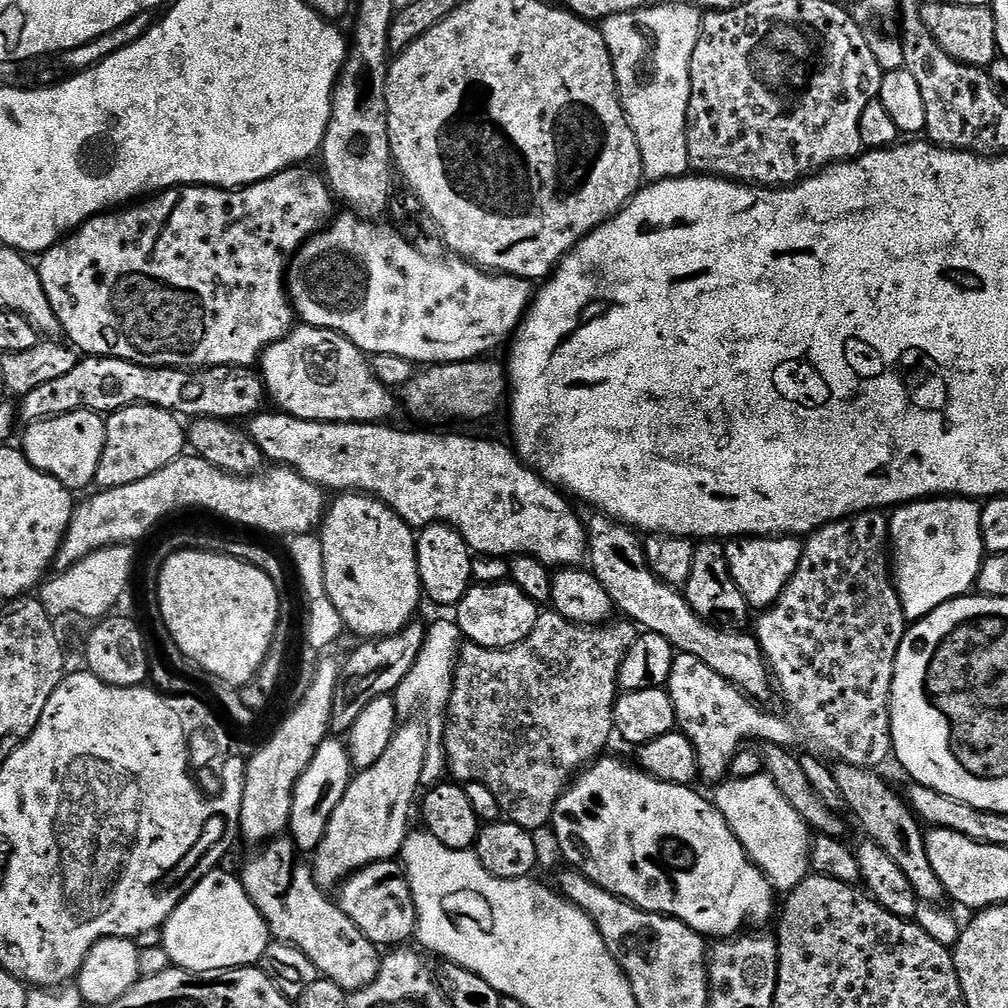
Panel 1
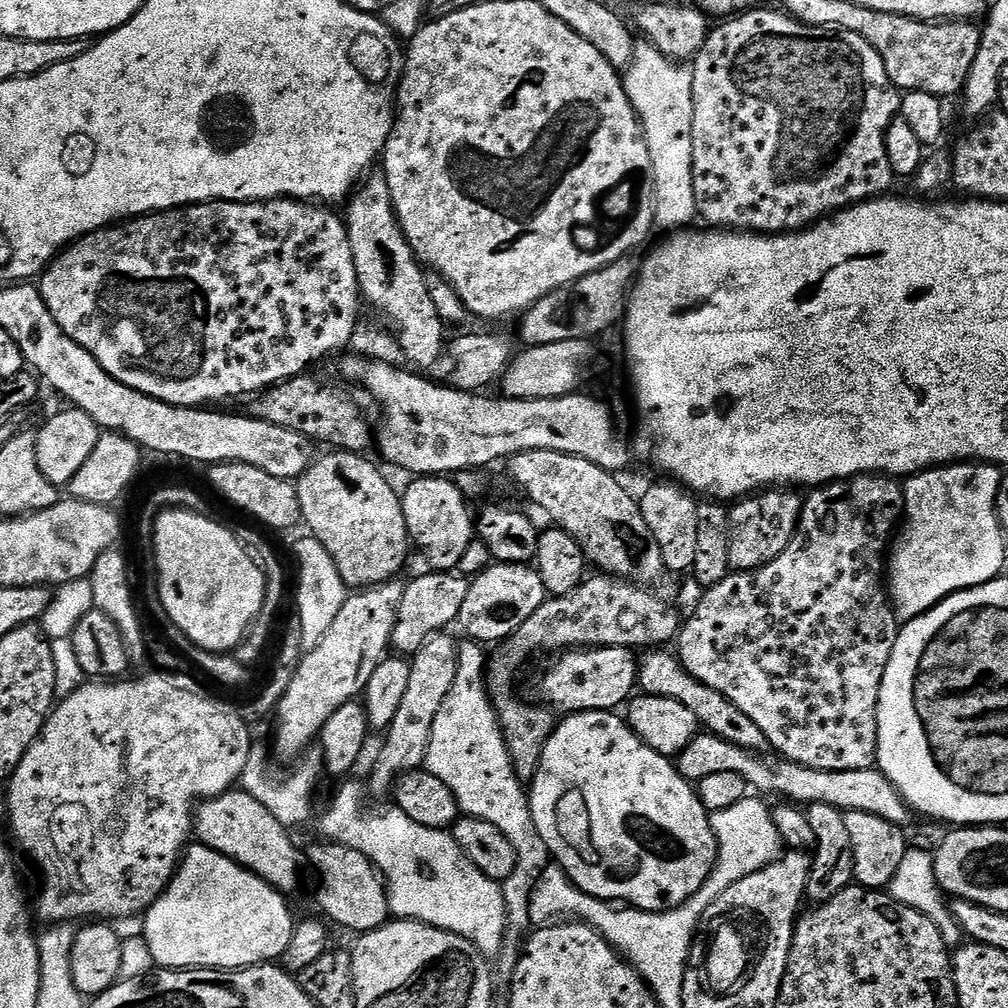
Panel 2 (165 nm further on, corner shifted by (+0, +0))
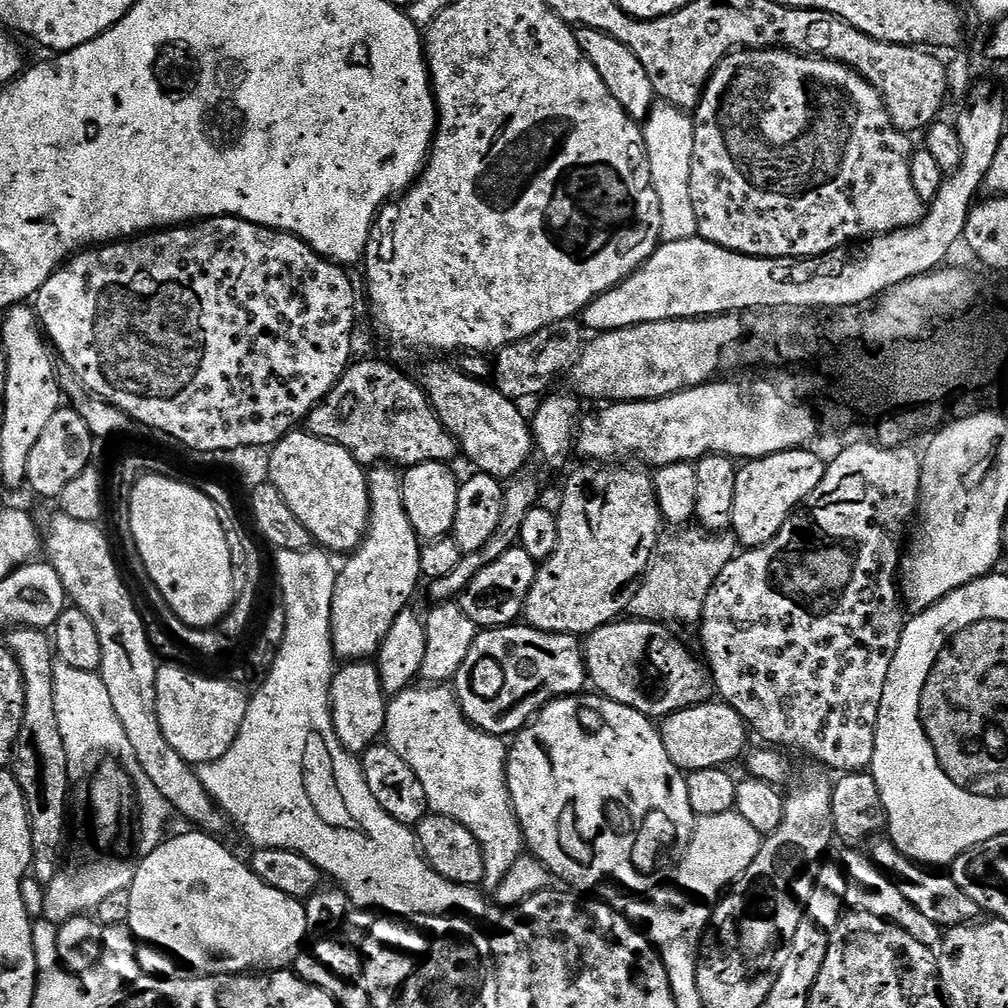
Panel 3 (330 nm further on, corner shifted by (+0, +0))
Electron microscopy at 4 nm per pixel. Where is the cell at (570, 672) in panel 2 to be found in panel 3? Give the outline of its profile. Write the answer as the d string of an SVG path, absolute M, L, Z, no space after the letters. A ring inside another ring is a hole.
M517 622L506 624L502 628L477 631L474 646L470 646L470 654L466 654L466 662L462 662L454 678L454 691L464 716L476 728L508 738L526 727L529 720L550 701L557 700L560 696L583 693L589 680L588 668L584 664L584 649L577 637L561 632L543 632L537 628L529 628L527 623Z

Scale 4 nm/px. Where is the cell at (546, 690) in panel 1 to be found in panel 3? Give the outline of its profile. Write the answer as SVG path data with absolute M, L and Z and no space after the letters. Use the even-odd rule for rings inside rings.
M684 526L679 530L668 530L661 535L660 540L656 544L656 549L652 555L652 561L648 563L648 569L645 570L642 579L639 581L634 598L628 604L627 615L637 620L654 620L657 622L673 622L677 620L678 623L684 622L692 624L692 626L699 625L700 615L702 610L706 606L706 598L710 598L710 590L714 586L714 582L718 582L718 574L722 574L722 570L726 570L726 566L734 559L738 554L738 541L735 535L721 534L718 532L708 532L707 529L699 526Z

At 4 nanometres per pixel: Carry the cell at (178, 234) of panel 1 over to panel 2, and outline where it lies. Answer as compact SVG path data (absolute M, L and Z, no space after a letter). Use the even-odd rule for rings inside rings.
M291 198L266 201L207 200L205 204L186 204L182 208L167 208L164 212L134 216L100 228L69 244L44 269L39 277L38 287L58 326L62 326L64 333L88 351L102 366L102 370L106 370L106 374L110 374L118 382L155 400L176 404L179 408L212 406L215 405L212 404L215 400L232 400L235 396L251 397L273 388L275 384L305 375L311 369L308 368L311 364L326 359L331 352L343 353L361 323L362 293L358 274L354 270L348 225L328 208L331 207Z

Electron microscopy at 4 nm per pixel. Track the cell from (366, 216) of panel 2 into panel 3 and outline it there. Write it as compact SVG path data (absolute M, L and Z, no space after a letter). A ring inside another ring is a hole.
M436 360L424 368L422 387L442 423L451 428L460 443L463 455L473 464L473 469L485 472L496 480L515 478L525 471L528 451L533 451L534 441L529 421L520 413L521 405L506 398L491 383L468 376L459 367Z

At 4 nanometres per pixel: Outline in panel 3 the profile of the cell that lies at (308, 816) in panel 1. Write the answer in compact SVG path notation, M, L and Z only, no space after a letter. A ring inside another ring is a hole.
M357 660L340 667L335 669L332 678L334 730L346 751L362 754L383 737L389 697L384 691L380 671L375 663Z

